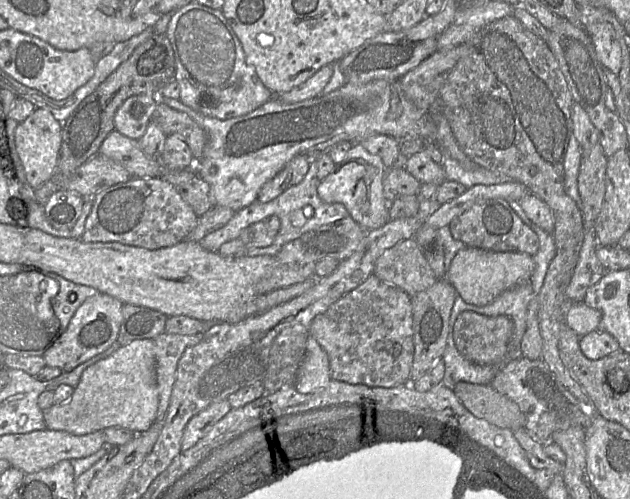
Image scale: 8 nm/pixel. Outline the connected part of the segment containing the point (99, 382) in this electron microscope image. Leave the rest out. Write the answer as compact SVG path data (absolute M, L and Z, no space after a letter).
M153 339L134 340L121 346L109 357L86 368L71 398L62 404L43 410L46 429L64 431L73 435L85 435L109 427L122 427L134 433L147 431L157 419L159 404L156 383L155 344Z

